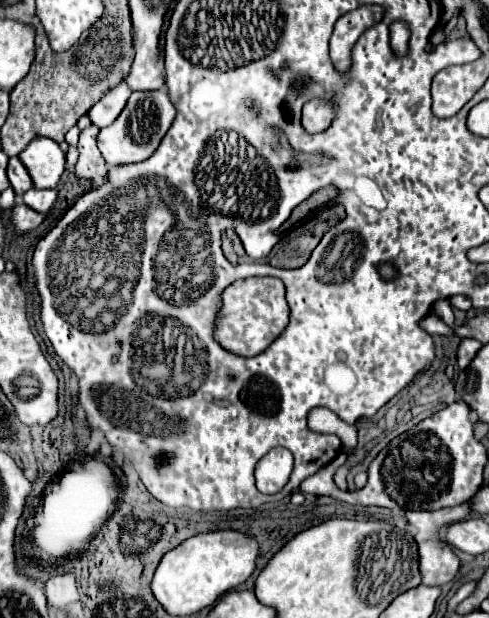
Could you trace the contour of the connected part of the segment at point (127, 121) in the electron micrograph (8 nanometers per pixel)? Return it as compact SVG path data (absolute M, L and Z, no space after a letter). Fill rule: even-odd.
M147 90L147 92L133 92L123 108L123 112L117 116L117 120L101 128L97 136L97 146L107 162L107 166L117 166L117 164L129 164L129 162L141 162L149 158L161 138L167 134L175 120L175 106L169 100L167 90Z

